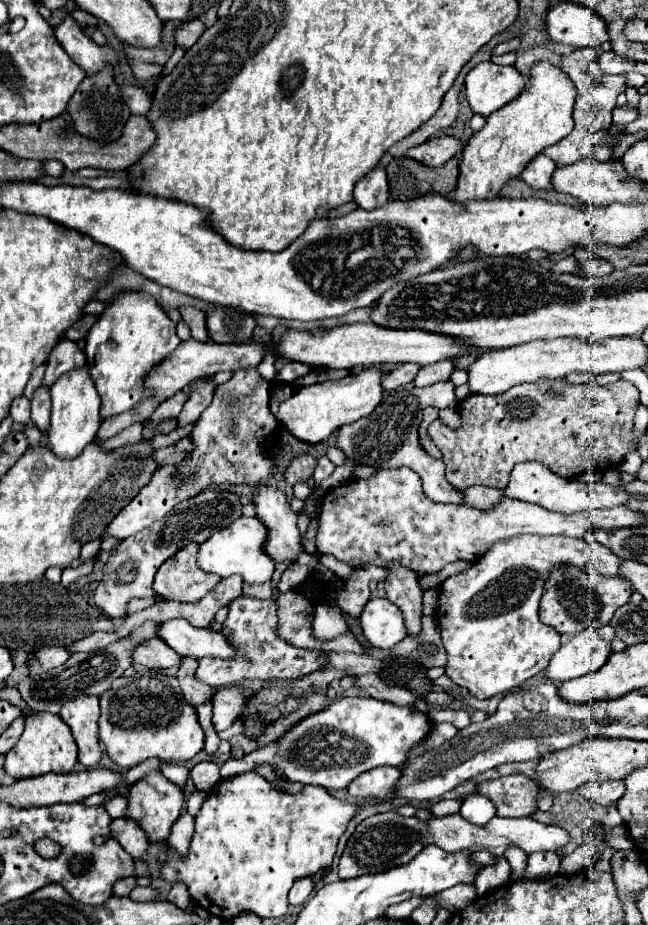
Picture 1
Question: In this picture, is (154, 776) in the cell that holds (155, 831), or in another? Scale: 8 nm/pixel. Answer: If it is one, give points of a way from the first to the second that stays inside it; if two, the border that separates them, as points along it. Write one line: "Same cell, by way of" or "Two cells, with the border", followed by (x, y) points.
Same cell, by way of (161, 810), (174, 795)

